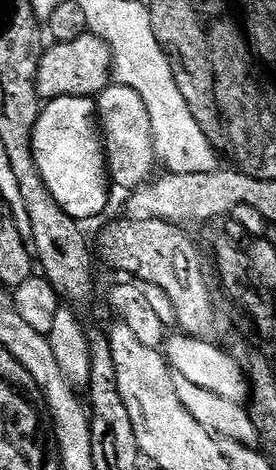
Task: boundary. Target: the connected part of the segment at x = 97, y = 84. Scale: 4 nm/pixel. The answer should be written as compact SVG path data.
M85 33L70 41L53 42L52 47L45 46L36 62L36 93L41 100L57 99L63 95L87 95L96 97L110 83L112 73L111 49L98 36Z

